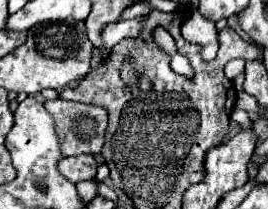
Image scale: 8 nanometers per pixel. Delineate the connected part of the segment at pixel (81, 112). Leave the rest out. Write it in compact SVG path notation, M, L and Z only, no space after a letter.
M45 101L45 109L53 115L61 153L64 157L81 153L99 153L107 129L107 111L75 101Z

